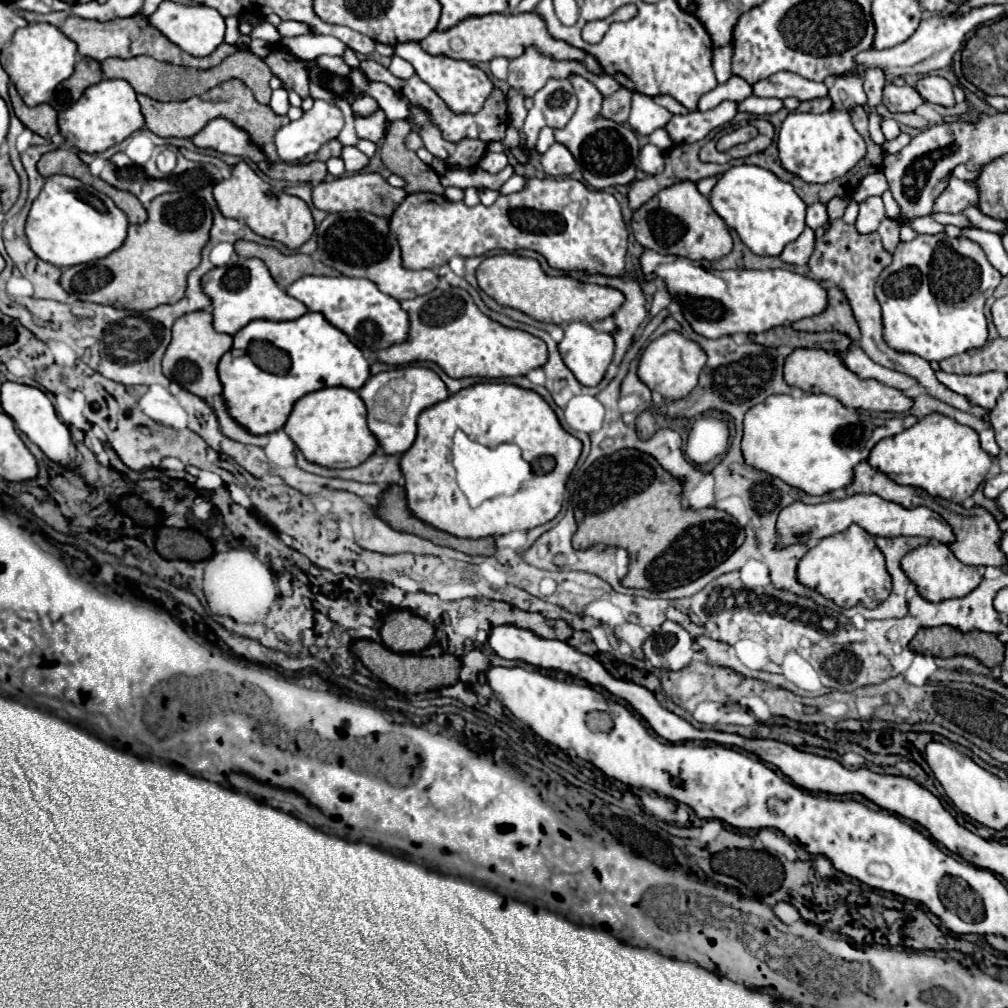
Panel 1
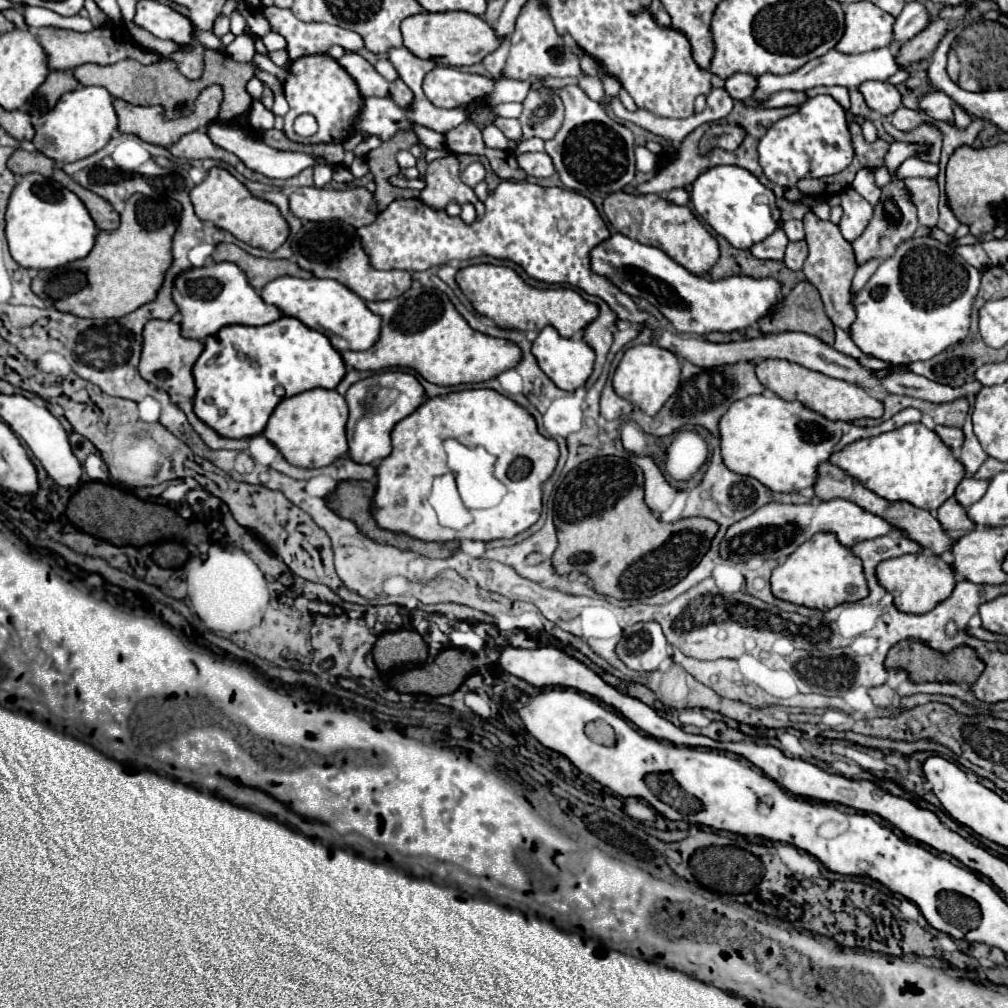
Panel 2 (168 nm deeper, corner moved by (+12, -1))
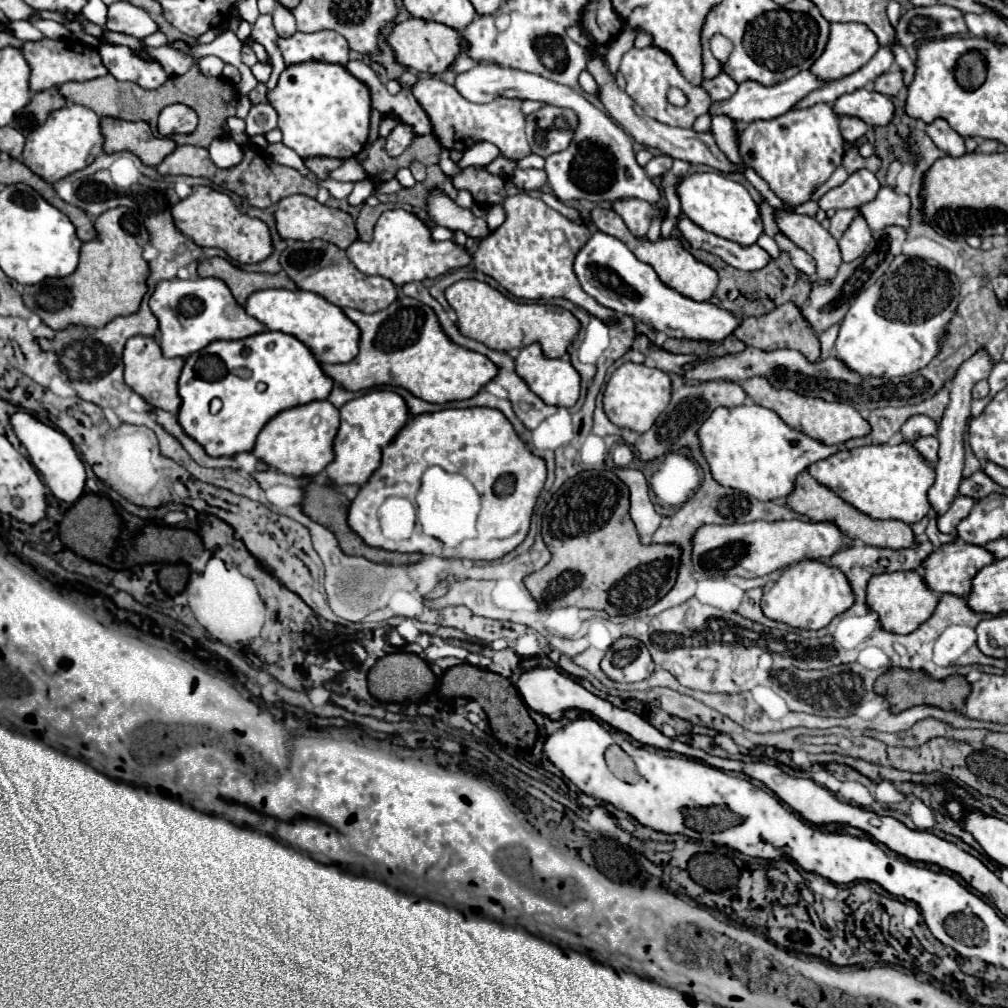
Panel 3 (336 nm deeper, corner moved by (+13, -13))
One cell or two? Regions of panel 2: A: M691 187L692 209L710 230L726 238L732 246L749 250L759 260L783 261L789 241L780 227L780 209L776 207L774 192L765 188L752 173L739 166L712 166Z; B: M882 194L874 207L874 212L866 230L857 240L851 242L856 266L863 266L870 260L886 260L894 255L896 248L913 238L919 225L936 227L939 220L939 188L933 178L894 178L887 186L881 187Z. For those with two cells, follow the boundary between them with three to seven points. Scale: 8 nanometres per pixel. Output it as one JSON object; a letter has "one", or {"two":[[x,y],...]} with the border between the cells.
{"A":{"two":[[779,226],[760,241],[754,243],[749,249]]},"B":{"two":[[902,179],[901,183],[908,194],[908,199],[915,208],[919,224]]}}

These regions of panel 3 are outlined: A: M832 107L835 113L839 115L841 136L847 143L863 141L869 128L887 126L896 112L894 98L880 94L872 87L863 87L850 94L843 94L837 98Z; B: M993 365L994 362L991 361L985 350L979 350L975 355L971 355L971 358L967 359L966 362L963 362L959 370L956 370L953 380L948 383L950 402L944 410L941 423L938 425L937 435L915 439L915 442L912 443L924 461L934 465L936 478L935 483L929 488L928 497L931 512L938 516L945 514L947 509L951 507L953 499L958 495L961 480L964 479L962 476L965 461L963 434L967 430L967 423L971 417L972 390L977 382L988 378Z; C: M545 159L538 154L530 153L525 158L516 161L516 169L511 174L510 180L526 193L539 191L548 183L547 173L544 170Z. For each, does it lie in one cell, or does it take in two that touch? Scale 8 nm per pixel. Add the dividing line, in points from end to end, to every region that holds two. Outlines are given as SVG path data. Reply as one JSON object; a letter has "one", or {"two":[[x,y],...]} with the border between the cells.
{"A":{"two":[[839,115],[855,115],[860,117],[869,127]]},"B":{"two":[[936,436],[939,444],[935,465]]},"C":{"two":[[516,169],[530,167],[543,169]]}}

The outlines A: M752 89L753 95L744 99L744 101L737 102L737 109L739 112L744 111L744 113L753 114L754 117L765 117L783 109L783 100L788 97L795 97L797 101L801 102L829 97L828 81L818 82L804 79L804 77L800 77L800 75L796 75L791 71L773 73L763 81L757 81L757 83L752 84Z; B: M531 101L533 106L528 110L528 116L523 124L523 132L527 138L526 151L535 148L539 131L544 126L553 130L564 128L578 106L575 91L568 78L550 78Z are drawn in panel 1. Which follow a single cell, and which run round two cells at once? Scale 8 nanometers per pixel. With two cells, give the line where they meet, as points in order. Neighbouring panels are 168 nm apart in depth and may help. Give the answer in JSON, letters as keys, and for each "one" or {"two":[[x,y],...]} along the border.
{"A":{"two":[[753,95],[777,97],[782,100]]},"B":"one"}

